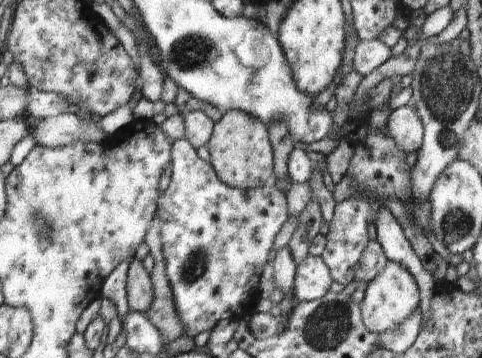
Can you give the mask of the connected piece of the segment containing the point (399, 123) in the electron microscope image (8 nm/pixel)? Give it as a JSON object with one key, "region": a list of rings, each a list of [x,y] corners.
{"region":[[[412,103],[392,111],[386,128],[403,153],[418,151],[422,146],[423,124]]]}

